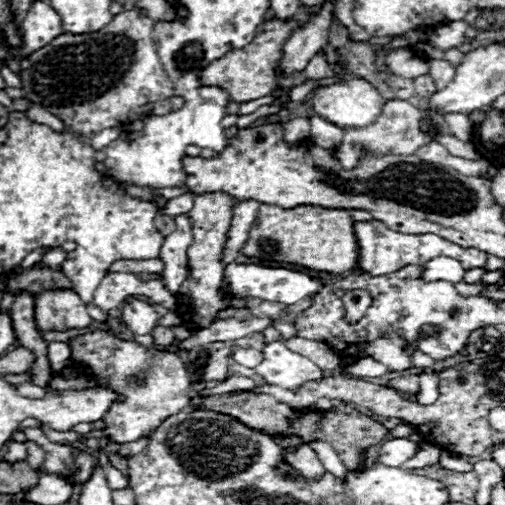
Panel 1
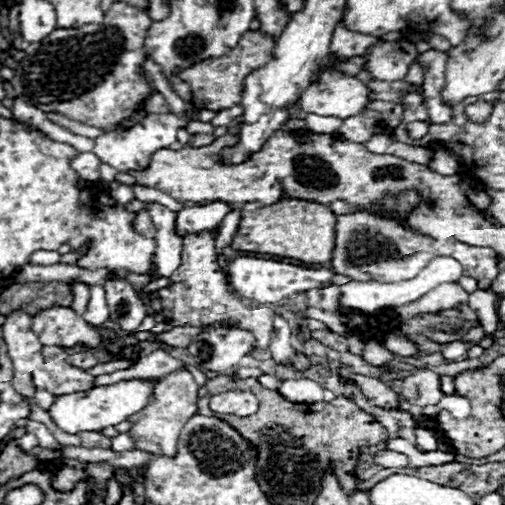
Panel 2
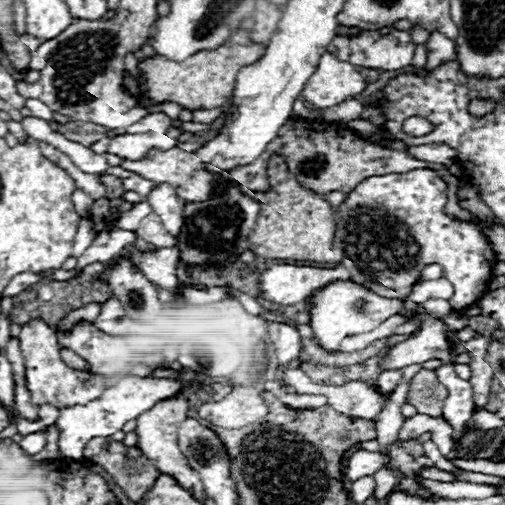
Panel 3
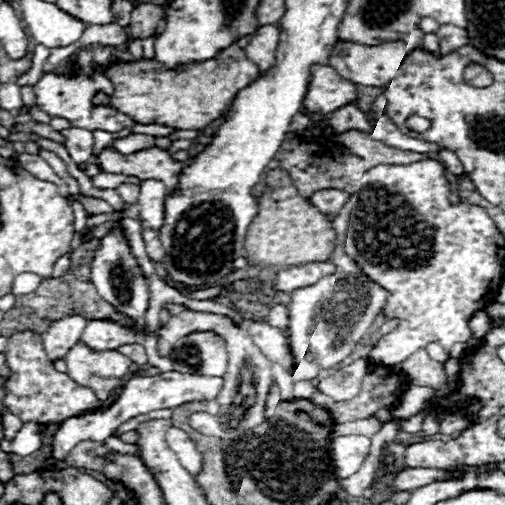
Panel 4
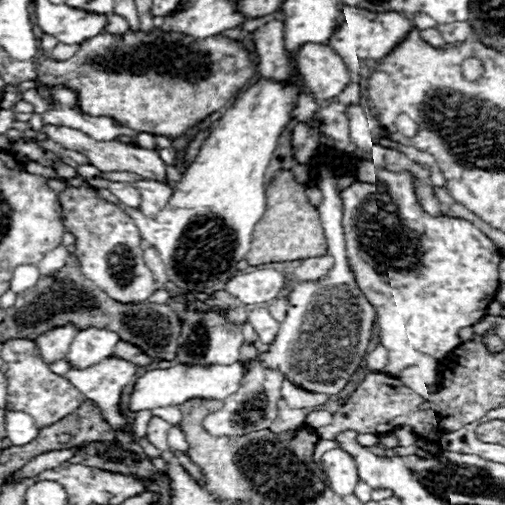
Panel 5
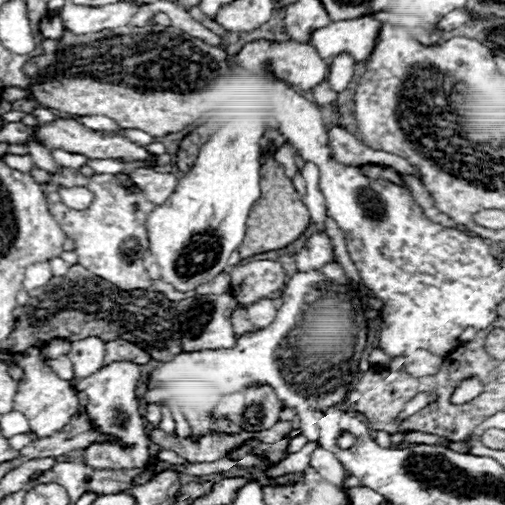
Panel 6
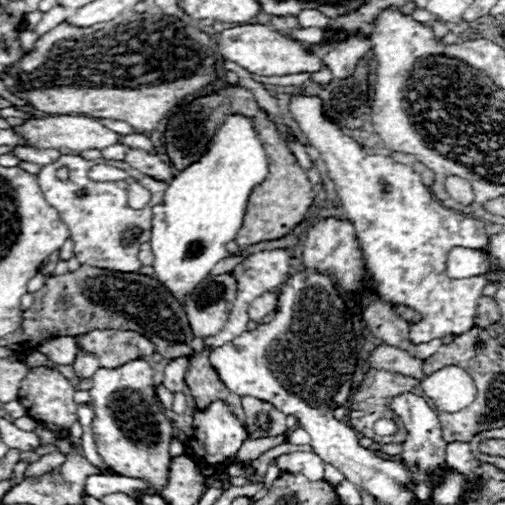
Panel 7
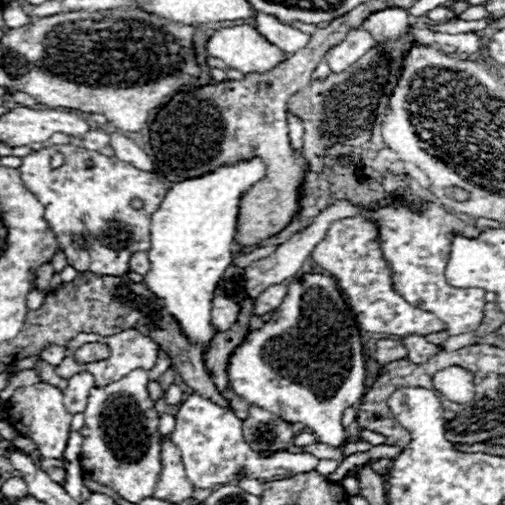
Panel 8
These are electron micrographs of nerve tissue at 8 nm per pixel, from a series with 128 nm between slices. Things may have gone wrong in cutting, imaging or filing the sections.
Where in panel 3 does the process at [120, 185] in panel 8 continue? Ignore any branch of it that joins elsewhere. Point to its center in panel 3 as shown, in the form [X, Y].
[139, 297]

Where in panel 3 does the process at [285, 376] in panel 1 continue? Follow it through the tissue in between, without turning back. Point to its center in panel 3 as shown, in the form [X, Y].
[286, 339]

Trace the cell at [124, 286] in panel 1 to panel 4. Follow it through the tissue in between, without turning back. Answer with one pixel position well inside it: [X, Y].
[103, 335]

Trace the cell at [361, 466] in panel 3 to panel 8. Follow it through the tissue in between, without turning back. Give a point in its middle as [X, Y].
[211, 443]

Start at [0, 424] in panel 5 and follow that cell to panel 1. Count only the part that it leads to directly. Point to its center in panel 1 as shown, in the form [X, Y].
[79, 467]

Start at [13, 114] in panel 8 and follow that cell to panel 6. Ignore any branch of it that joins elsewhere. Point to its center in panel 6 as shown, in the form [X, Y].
[68, 135]

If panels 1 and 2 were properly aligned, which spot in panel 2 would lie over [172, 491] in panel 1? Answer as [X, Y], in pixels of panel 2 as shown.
[187, 495]

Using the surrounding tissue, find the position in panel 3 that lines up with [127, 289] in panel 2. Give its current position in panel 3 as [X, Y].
[144, 293]

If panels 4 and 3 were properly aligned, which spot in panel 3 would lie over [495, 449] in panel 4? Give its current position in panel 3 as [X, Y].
[497, 464]

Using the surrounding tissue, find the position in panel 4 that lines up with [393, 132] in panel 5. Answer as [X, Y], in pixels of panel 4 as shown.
[400, 131]

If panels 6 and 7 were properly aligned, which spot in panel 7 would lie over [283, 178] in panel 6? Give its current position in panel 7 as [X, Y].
[294, 167]

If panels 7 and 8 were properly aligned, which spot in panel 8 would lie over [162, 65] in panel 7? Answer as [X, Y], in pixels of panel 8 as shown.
[165, 63]

